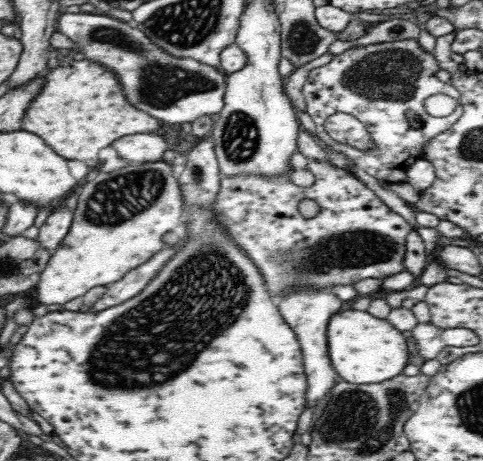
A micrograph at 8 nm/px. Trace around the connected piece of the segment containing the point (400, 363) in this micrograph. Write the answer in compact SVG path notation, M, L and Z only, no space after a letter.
M349 307L331 317L329 321L329 355L335 370L351 384L377 384L401 376L410 363L410 352L414 348L397 326L388 318L381 319L363 310Z

